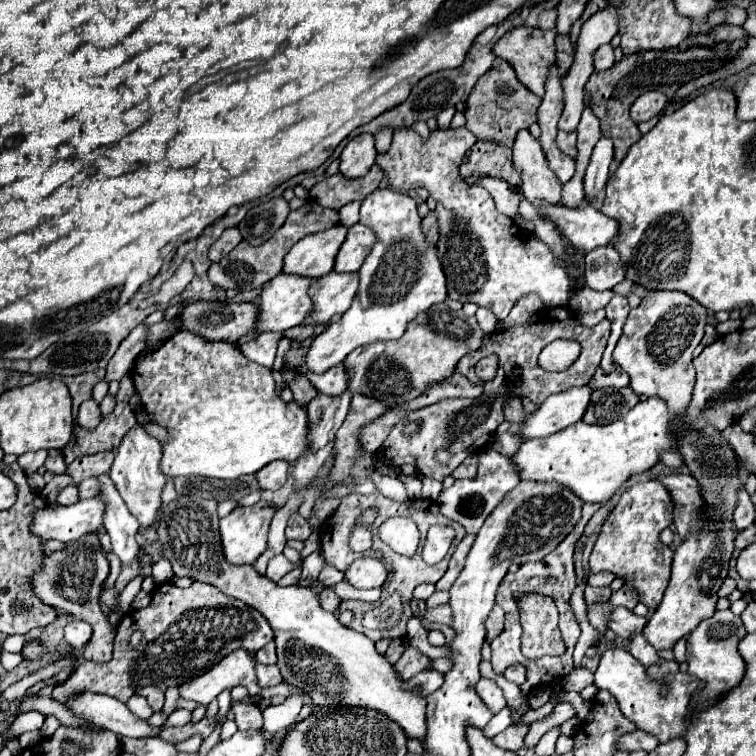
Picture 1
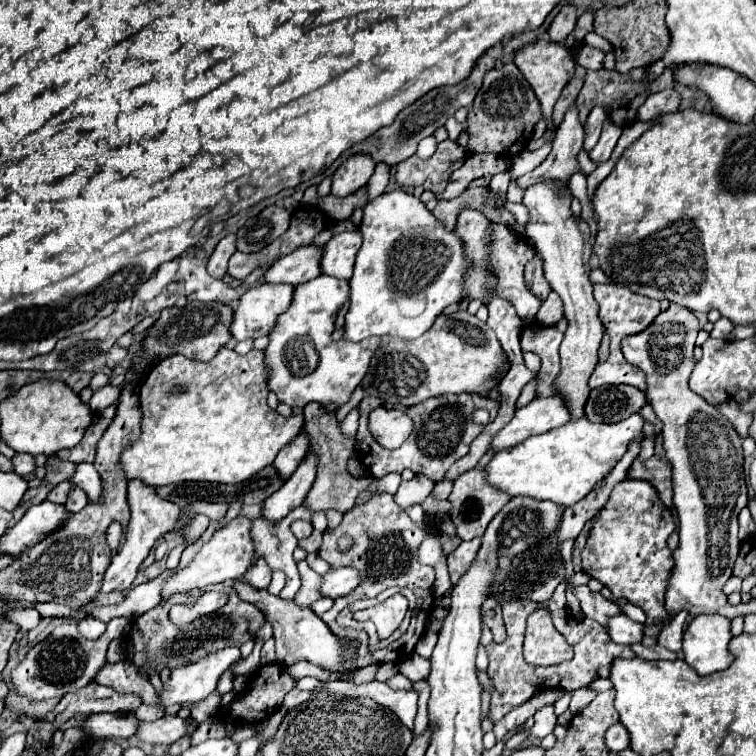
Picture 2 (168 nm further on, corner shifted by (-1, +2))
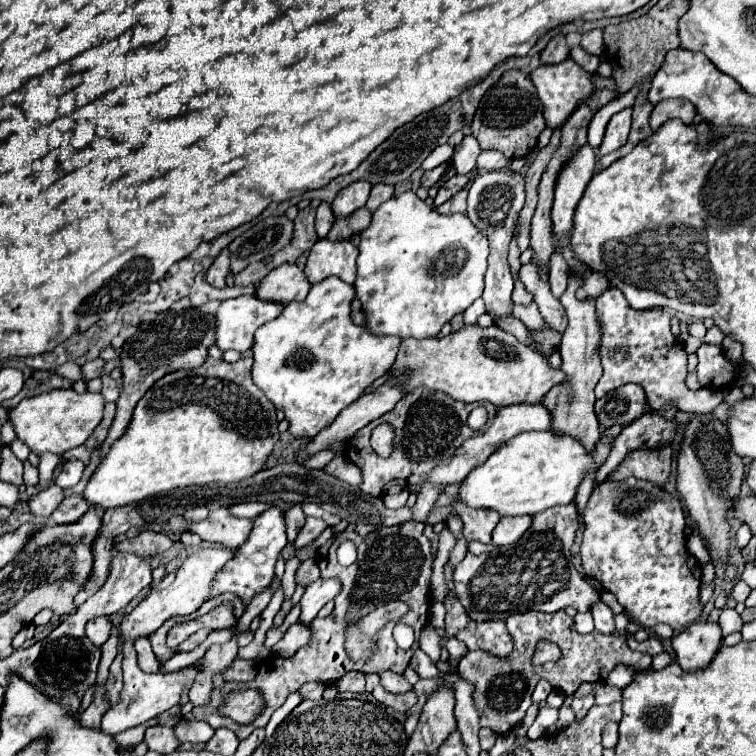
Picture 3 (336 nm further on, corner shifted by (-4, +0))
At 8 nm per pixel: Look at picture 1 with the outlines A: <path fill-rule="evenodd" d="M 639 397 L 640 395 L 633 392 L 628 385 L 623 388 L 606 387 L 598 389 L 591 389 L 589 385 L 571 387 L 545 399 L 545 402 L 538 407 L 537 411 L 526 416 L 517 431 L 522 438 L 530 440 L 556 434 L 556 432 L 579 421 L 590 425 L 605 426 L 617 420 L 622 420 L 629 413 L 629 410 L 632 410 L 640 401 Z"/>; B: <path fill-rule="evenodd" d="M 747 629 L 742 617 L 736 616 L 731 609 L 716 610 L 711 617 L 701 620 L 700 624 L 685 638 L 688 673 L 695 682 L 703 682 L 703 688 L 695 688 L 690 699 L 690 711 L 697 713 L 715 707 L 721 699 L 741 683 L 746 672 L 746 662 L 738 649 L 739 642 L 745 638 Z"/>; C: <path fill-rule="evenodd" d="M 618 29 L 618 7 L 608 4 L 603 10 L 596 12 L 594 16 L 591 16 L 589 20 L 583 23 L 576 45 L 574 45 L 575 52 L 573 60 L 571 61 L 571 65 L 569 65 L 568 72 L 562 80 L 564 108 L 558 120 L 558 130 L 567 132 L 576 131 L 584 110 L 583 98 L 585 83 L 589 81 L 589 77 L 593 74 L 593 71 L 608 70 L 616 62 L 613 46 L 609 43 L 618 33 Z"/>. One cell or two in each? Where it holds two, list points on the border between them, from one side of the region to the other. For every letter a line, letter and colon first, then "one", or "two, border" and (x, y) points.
A: two, border (594, 389), (590, 394), (582, 420)
B: one
C: two, border (608, 44), (604, 43), (594, 52), (593, 66), (595, 70)

